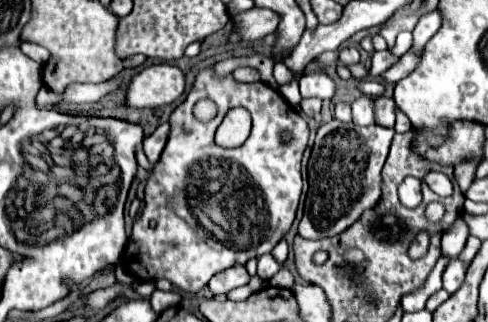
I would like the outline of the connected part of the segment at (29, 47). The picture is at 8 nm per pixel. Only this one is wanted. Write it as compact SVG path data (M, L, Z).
M24 41L24 43L20 45L20 49L22 49L24 55L28 55L30 59L34 59L34 61L38 61L38 63L46 63L46 61L48 61L48 55L50 55L44 47L34 45L34 43L28 43L28 41Z

